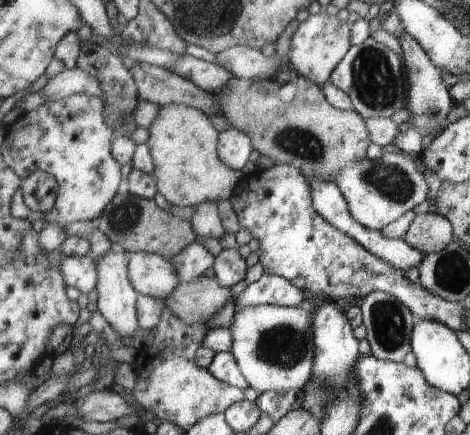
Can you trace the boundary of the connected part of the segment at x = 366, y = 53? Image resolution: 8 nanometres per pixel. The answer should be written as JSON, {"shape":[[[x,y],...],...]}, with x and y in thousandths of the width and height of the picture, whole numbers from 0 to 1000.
{"shape":[[[791,85],[772,101],[749,103],[709,163],[702,189],[743,221],[753,253],[777,276],[806,269],[828,274],[845,253],[868,244],[862,147],[836,115]]]}

